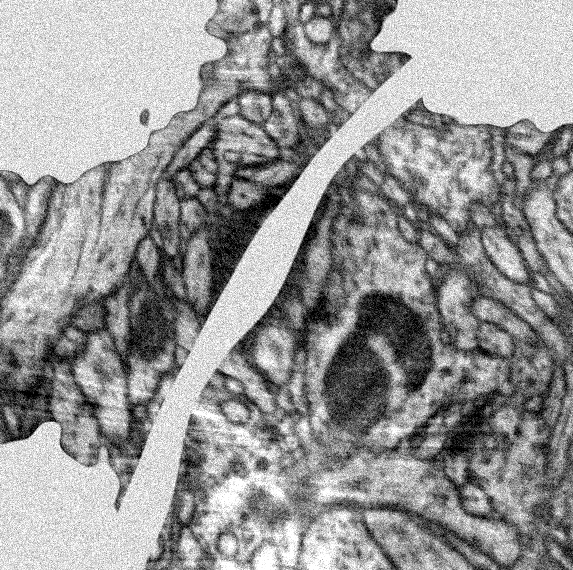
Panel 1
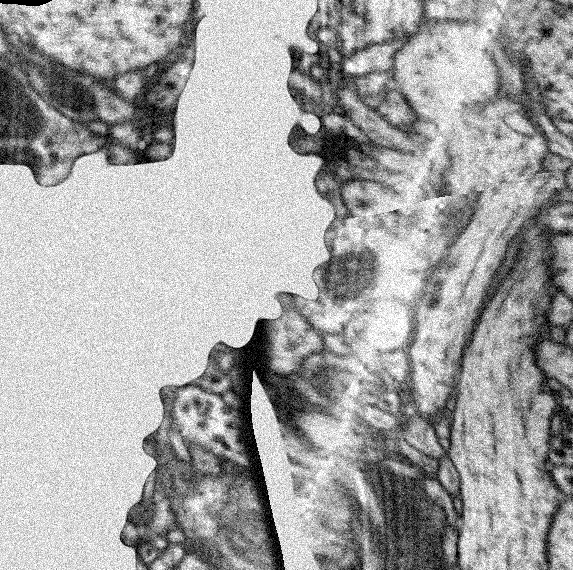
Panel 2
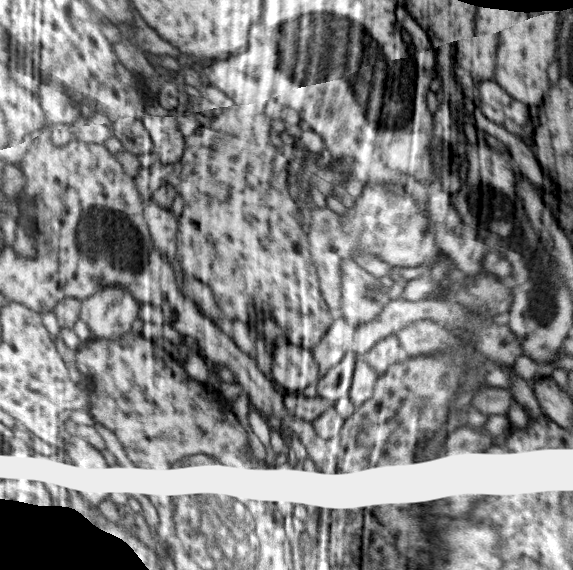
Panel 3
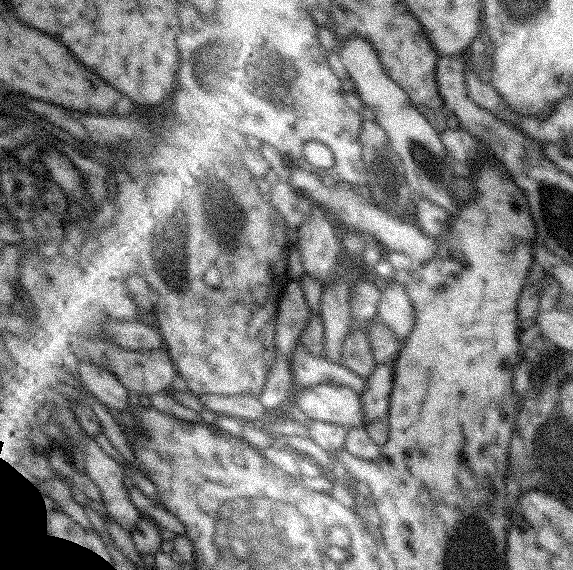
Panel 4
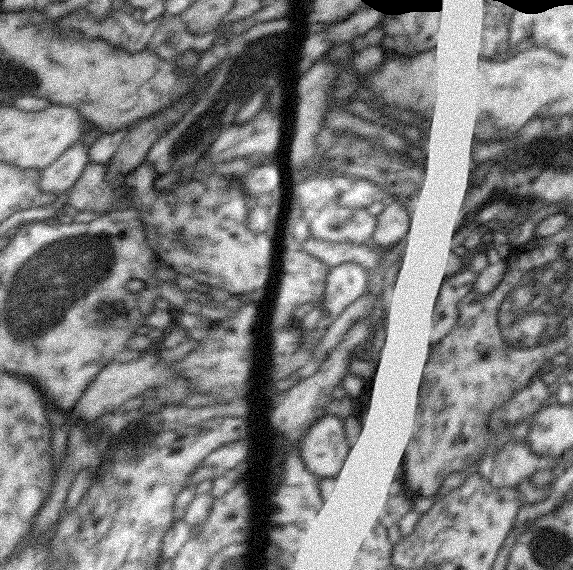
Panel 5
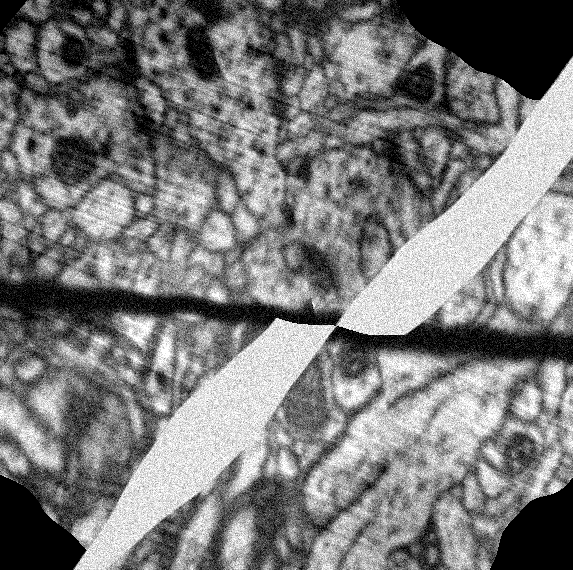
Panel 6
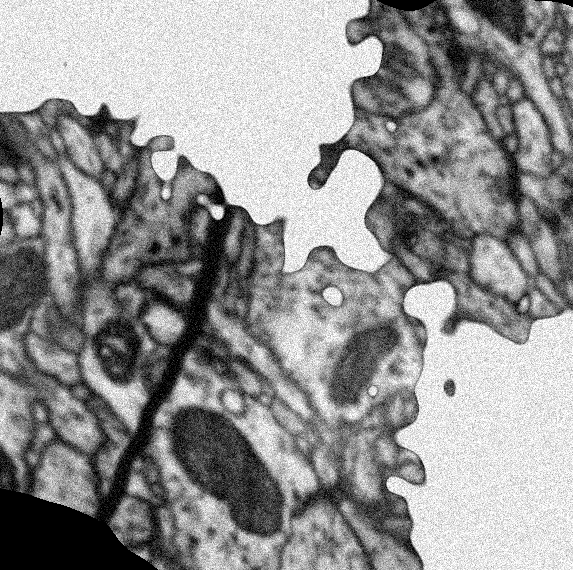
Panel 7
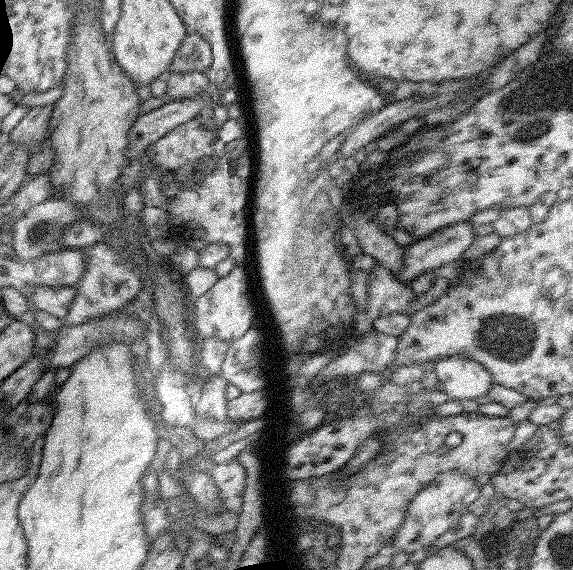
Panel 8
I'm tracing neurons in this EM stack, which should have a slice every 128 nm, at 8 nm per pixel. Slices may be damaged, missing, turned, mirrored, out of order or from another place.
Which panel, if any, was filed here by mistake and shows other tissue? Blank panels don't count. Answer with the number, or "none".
none

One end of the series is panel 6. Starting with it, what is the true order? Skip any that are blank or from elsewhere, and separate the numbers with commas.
6, 2, 8, 5, 3, 7, 4, 1

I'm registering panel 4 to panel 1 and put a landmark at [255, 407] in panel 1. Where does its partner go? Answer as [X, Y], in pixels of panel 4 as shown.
[303, 166]

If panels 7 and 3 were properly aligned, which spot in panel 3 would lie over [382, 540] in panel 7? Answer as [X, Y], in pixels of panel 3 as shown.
[123, 29]

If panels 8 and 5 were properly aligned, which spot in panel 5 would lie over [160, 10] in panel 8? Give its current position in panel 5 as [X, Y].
[15, 153]

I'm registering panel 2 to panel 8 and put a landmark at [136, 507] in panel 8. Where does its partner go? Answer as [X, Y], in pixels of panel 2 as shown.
[467, 508]

